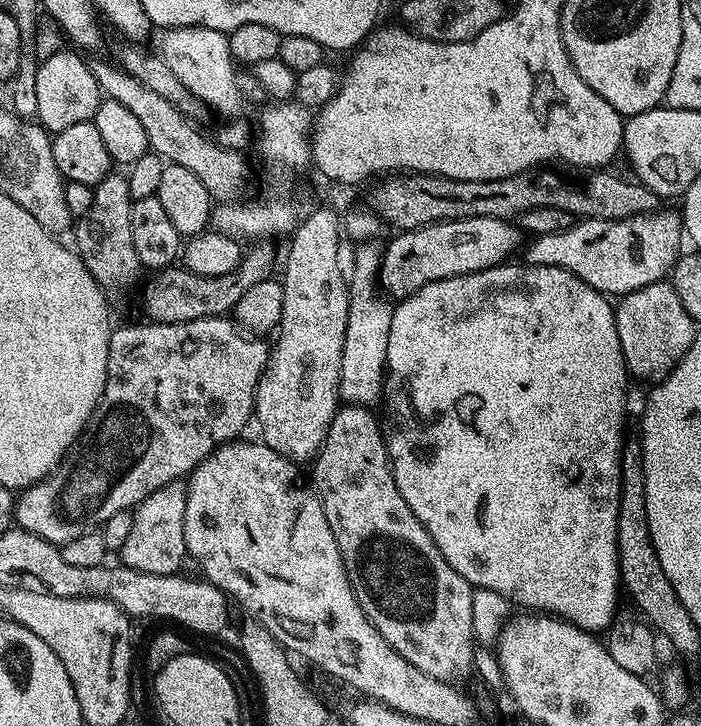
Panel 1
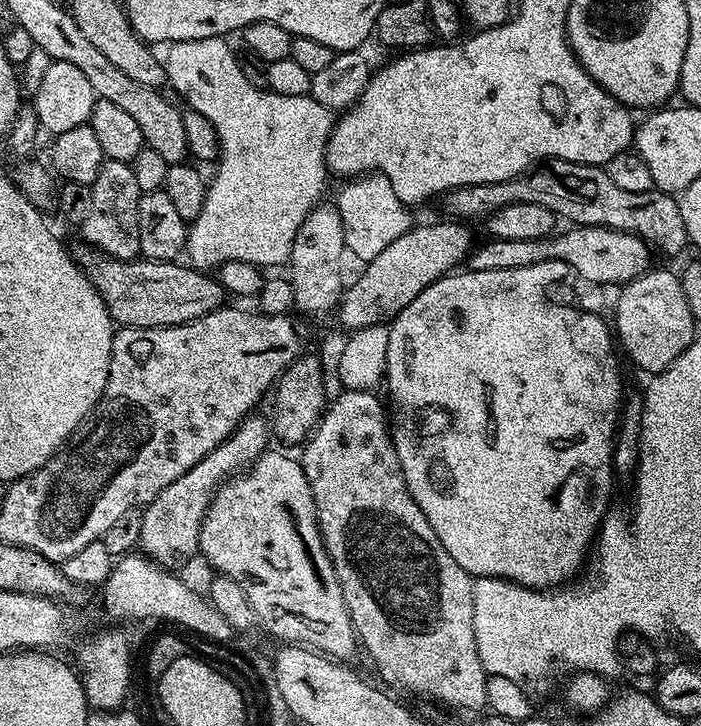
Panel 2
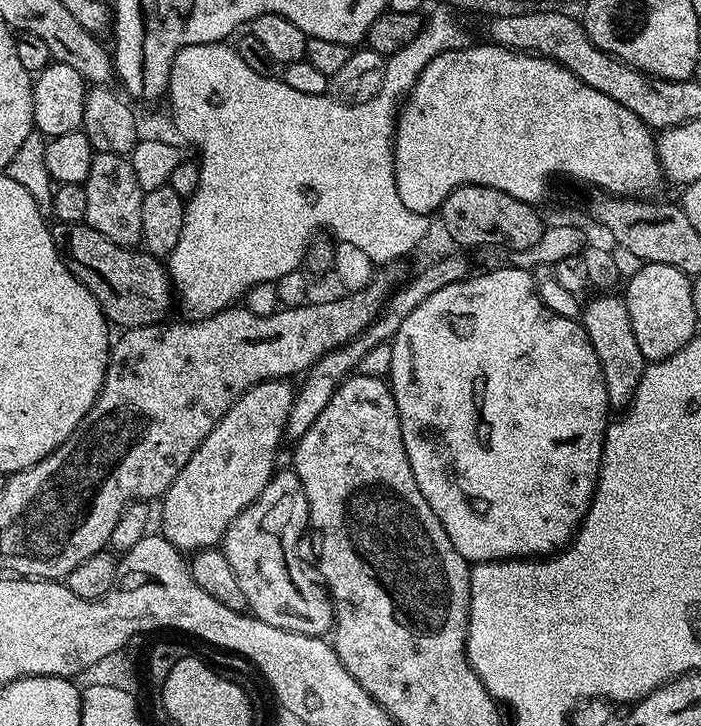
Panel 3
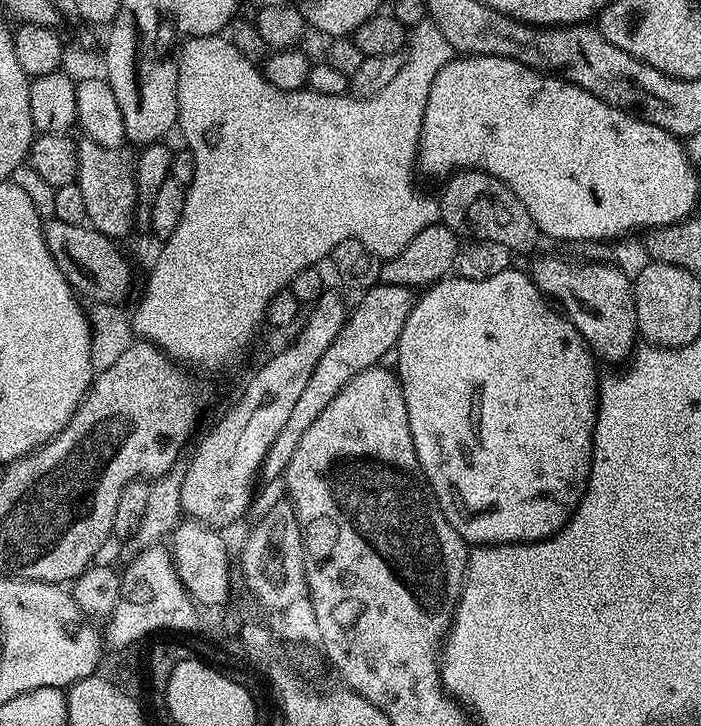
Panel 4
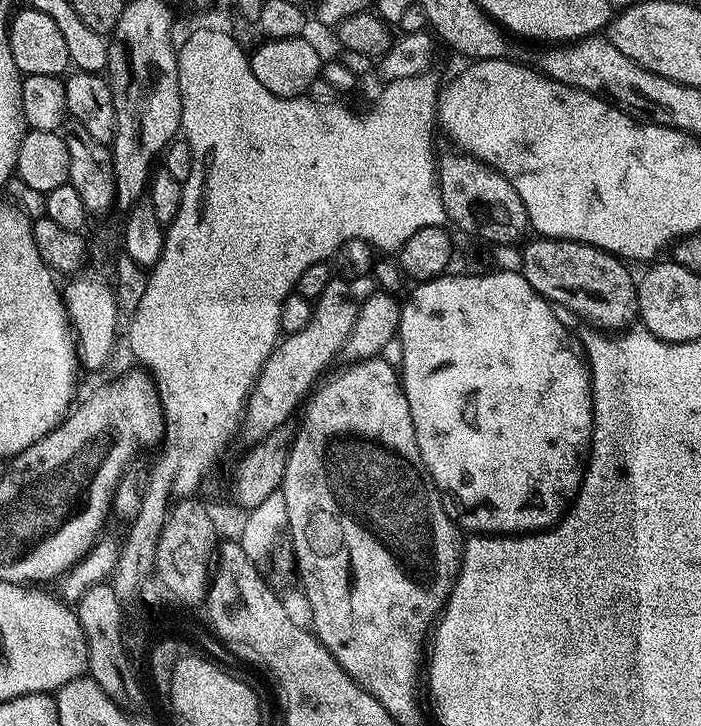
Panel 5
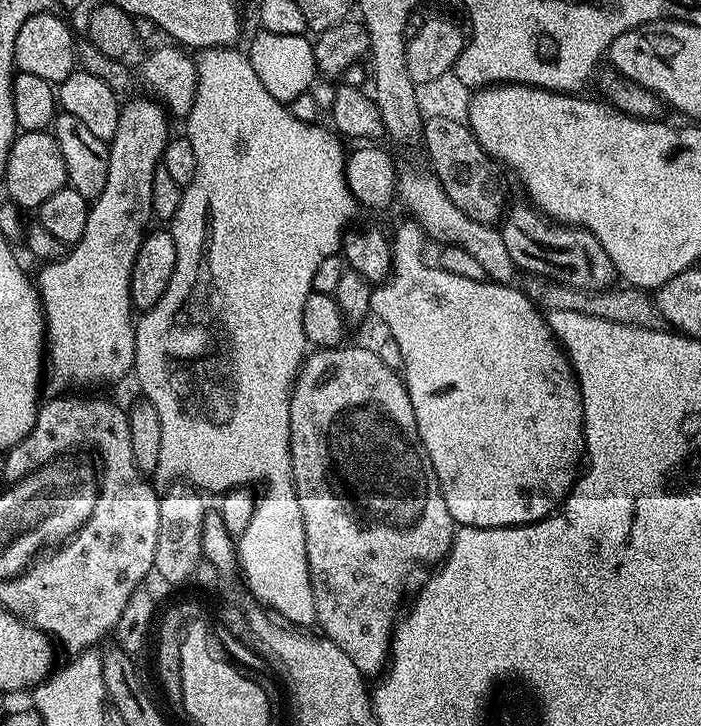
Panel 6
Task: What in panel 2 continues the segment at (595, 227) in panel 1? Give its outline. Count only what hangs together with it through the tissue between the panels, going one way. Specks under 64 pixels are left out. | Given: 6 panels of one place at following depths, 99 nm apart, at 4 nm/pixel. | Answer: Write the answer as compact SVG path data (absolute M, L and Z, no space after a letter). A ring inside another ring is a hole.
M569 227L569 232L561 231L546 240L491 239L486 244L477 245L469 255L466 266L469 271L481 272L494 269L521 269L547 260L560 260L573 273L577 272L592 284L616 284L623 286L643 276L649 271L654 255L647 240L629 232L619 232L613 228Z

